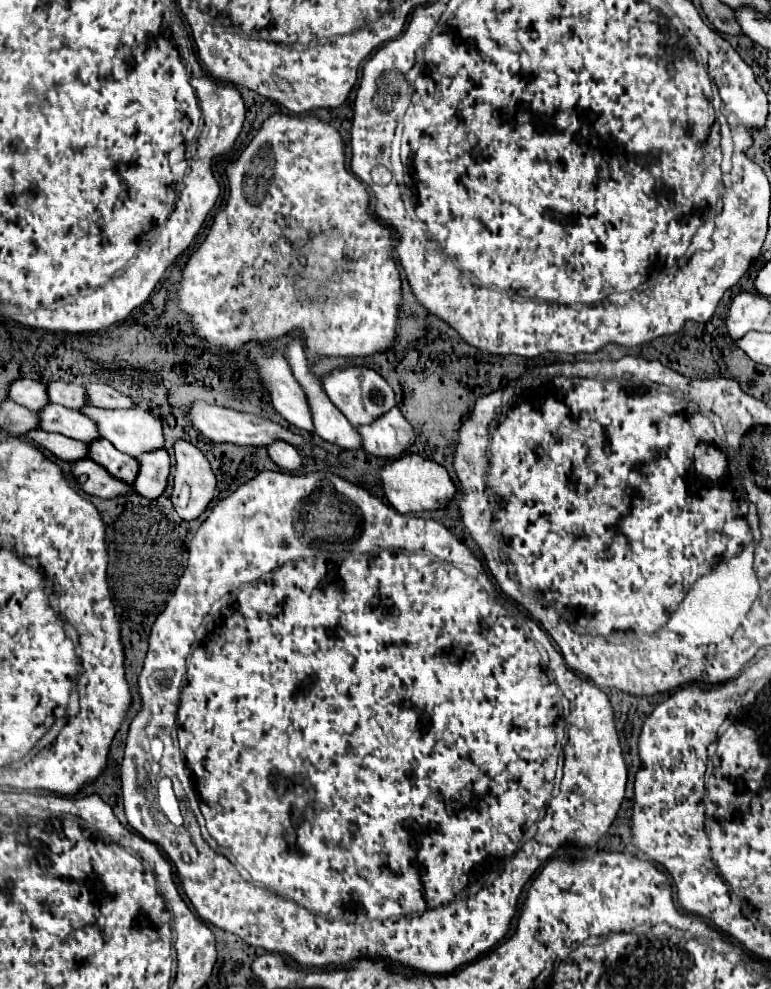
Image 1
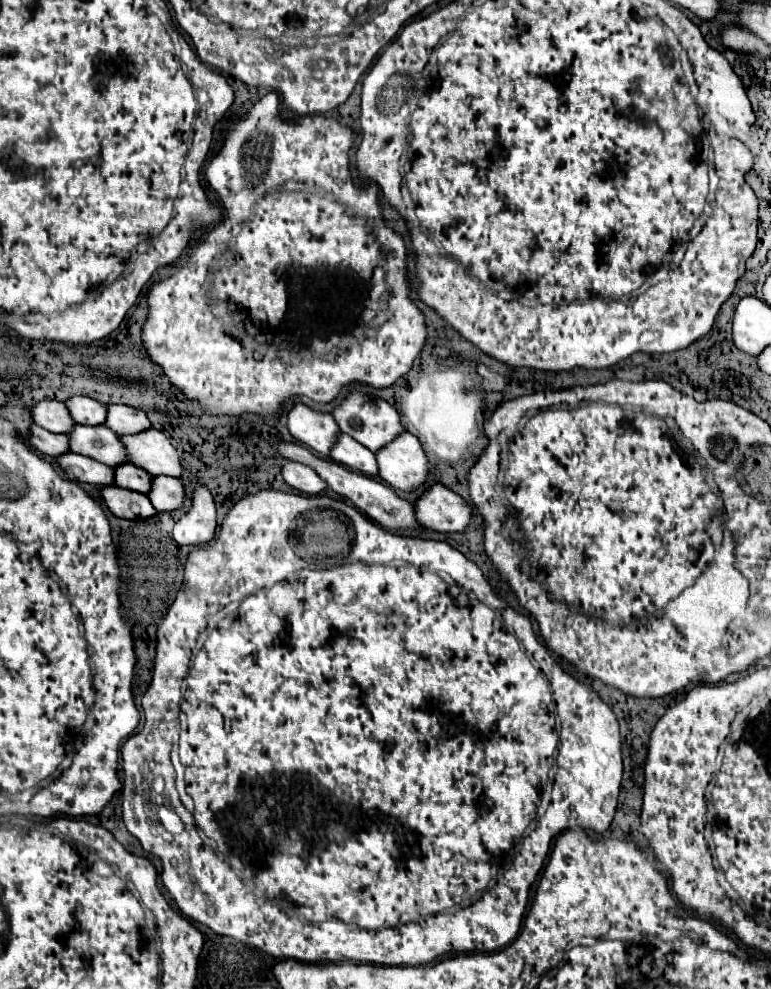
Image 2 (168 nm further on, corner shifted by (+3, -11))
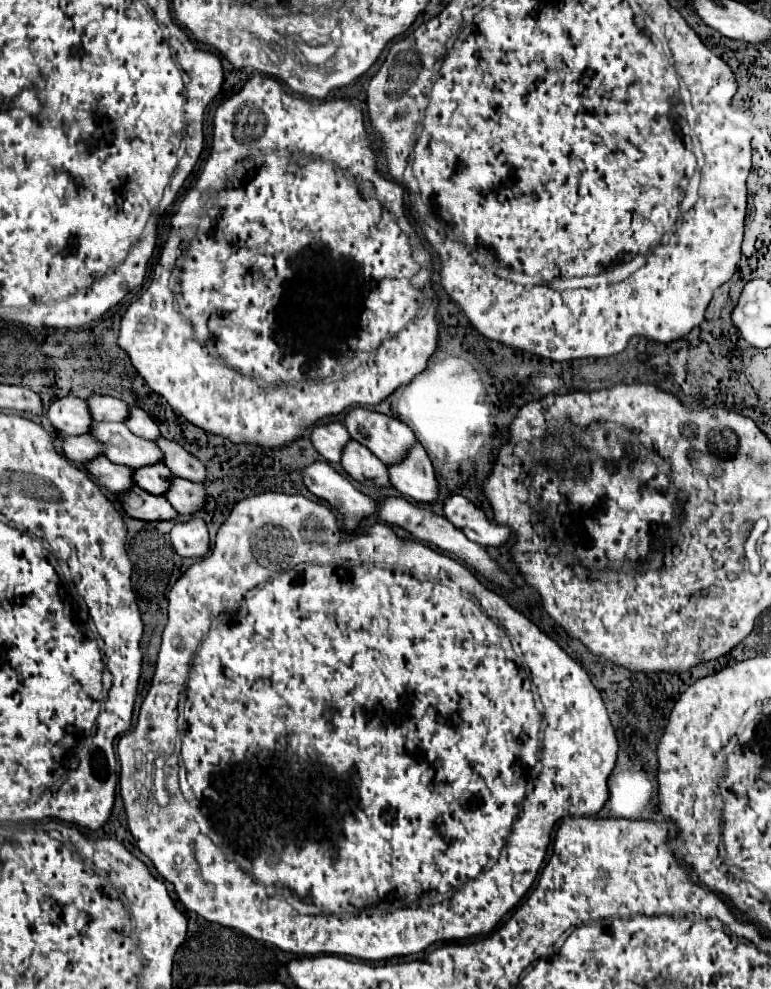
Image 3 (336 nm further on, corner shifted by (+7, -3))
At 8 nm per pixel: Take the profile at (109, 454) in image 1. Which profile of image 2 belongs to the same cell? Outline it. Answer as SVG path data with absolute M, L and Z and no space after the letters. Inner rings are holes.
M119 464L115 470L115 484L119 488L127 488L127 490L135 490L135 492L141 492L141 494L147 494L149 492L149 480L151 476L143 470L143 468L137 468L133 464Z

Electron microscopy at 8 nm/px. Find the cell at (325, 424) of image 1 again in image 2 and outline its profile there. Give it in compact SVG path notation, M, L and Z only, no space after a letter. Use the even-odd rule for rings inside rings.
M343 432L337 434L337 440L331 446L329 458L333 462L347 466L347 468L353 468L361 474L367 474L367 476L377 474L375 454L369 452L367 448L361 448L361 444L357 444L357 440L353 440L351 436L345 436Z

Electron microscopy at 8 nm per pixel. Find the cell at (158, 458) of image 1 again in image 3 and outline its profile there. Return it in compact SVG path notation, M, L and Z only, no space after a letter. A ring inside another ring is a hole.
M173 478L173 484L171 484L169 492L165 494L165 498L183 516L191 516L191 514L203 510L203 506L209 500L203 484L195 484L191 480L183 480L183 478Z

